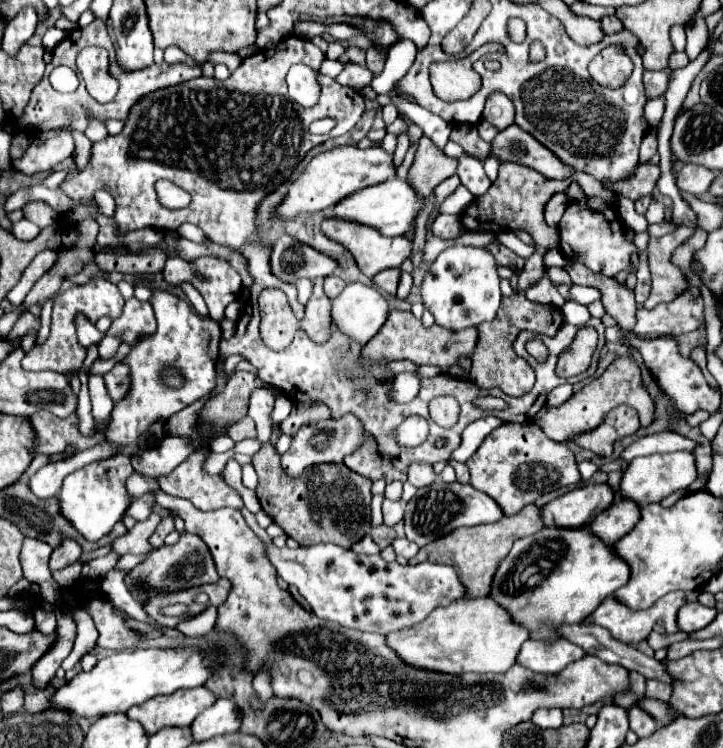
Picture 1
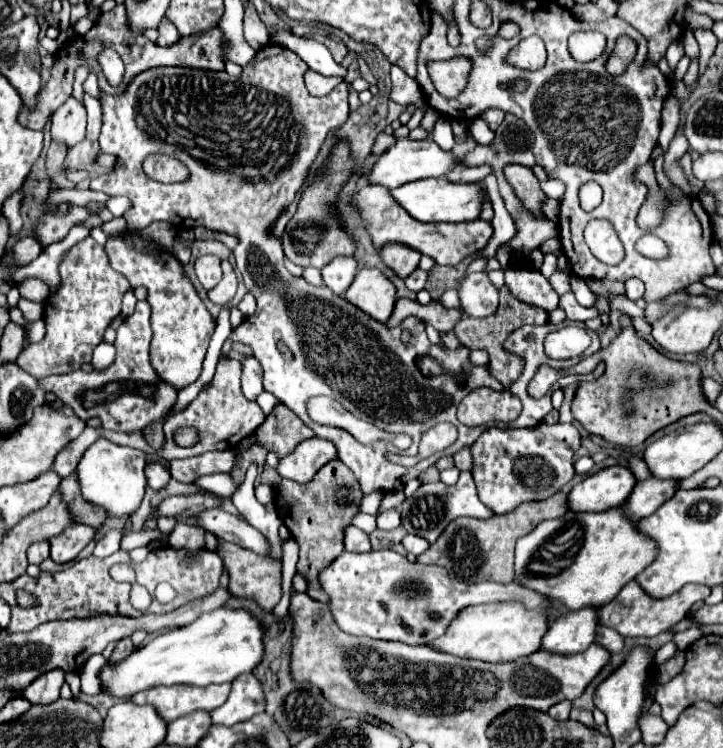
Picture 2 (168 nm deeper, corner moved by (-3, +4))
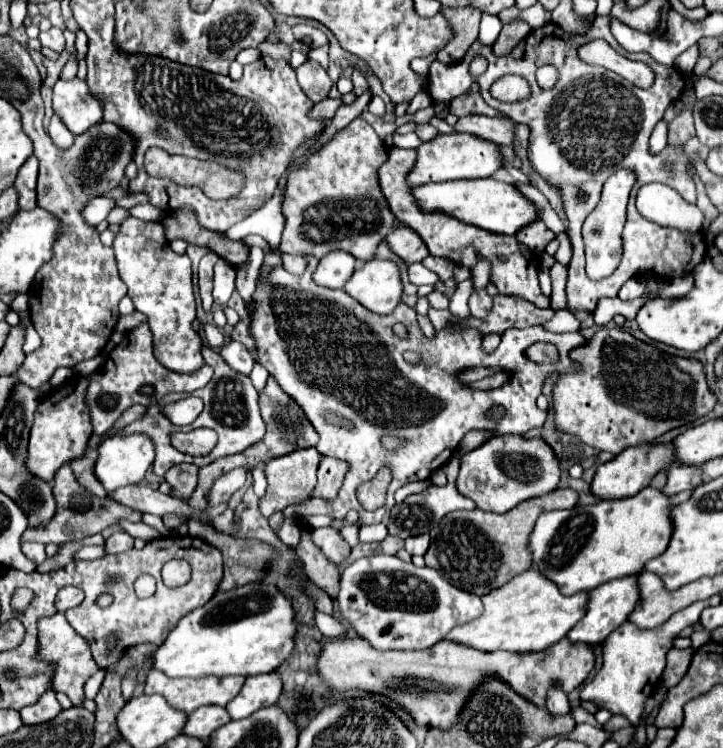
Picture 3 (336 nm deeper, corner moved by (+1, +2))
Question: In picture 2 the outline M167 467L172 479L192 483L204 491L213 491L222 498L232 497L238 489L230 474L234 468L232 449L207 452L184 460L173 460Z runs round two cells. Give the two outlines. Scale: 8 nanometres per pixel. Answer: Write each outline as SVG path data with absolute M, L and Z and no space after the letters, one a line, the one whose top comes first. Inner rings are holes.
M232 449L207 452L184 460L173 460L167 467L172 479L192 483L205 475L231 473L234 468L234 452Z
M218 473L199 477L192 484L204 491L213 491L220 497L232 497L238 486L230 473Z

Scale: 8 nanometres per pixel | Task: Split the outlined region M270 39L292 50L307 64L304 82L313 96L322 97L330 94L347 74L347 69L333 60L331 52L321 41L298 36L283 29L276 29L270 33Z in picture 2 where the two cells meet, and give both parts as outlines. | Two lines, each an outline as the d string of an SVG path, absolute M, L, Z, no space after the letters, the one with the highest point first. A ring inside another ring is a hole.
M276 29L270 33L270 39L292 50L307 64L308 69L314 70L314 72L324 74L324 76L341 77L341 79L344 79L347 74L347 69L333 60L331 52L321 41L298 36L283 29Z
M308 69L304 75L304 82L307 90L316 97L322 97L330 94L336 86L343 80L337 76L324 76Z

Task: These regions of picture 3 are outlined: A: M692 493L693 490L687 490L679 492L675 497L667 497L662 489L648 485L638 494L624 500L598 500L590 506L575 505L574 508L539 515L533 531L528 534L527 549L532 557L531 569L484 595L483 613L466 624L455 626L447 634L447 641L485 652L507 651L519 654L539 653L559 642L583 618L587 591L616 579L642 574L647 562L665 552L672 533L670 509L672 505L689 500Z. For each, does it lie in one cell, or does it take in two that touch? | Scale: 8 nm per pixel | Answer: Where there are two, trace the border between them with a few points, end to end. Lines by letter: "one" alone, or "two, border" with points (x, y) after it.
A: two, border (531, 567), (534, 567), (550, 580), (564, 595), (569, 596), (577, 592), (585, 593)

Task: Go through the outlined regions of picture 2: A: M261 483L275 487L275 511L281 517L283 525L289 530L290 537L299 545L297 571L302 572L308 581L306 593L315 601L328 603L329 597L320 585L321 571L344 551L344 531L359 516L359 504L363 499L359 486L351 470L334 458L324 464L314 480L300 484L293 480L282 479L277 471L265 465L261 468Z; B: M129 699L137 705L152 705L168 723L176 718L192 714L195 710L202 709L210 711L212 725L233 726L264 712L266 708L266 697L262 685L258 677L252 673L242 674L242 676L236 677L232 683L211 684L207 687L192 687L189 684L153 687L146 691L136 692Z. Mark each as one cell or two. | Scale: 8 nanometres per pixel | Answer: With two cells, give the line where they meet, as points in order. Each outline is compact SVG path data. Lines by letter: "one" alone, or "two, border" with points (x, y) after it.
A: one
B: two, border (232, 683), (224, 702), (210, 711)

